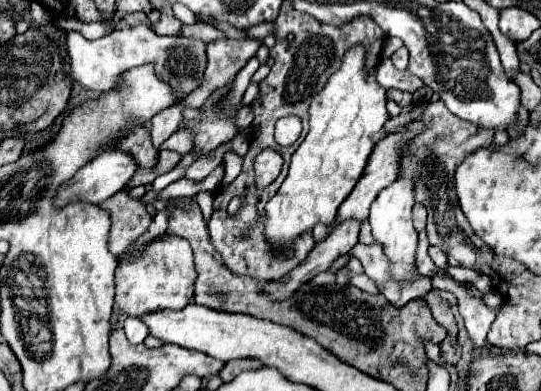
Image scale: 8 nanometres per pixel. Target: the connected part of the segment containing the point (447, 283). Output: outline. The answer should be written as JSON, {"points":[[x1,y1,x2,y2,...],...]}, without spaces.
{"points":[[436,273,430,279,432,279,434,289,448,289,448,291,452,291,456,295,458,305,460,305,460,315,464,317,464,325,466,325,466,331,468,331,472,343,478,349,486,349,488,347,486,335,490,331,492,321,496,319,496,311,488,309,482,303,482,299,470,295,470,291,462,283,458,283,456,279,452,279,450,275]]}

